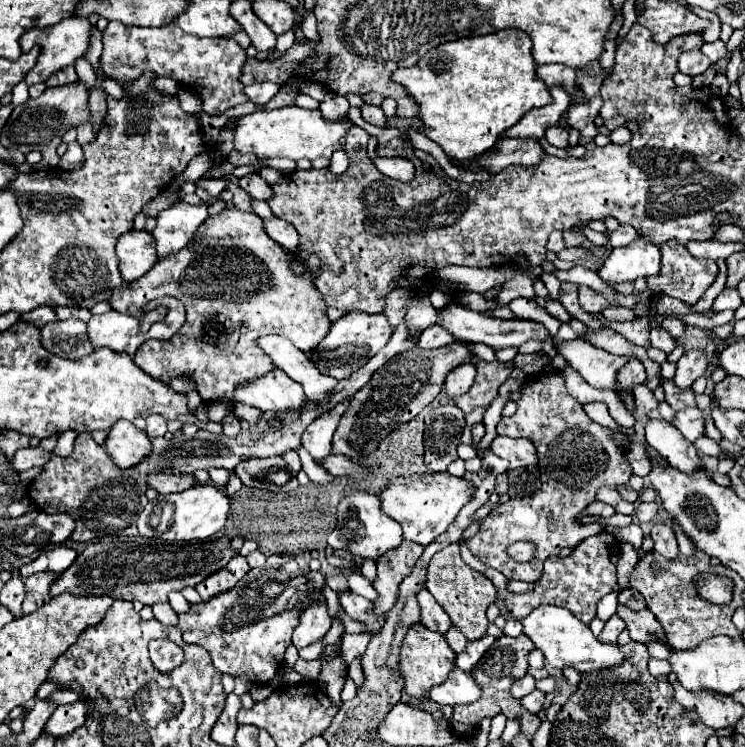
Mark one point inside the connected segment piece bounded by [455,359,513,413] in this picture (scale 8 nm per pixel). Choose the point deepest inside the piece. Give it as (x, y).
(486, 387)

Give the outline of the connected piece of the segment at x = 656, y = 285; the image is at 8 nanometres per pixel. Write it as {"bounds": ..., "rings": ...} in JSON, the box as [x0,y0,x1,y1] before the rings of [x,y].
{"bounds":[645,239,717,303],"rings":[[[669,239],[661,245],[661,255],[663,255],[663,261],[661,261],[661,271],[655,275],[655,277],[649,277],[645,279],[647,281],[647,287],[651,291],[651,295],[669,295],[669,297],[675,297],[675,299],[681,299],[685,303],[697,303],[705,289],[711,287],[711,283],[715,281],[715,273],[717,273],[717,265],[715,261],[711,259],[697,259],[693,257],[685,245],[677,243],[677,239]]]}

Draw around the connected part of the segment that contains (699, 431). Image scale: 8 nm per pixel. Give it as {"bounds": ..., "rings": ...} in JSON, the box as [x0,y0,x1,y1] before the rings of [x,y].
{"bounds":[671,409,705,441],"rings":[[[683,409],[675,415],[675,419],[671,421],[671,425],[681,431],[681,435],[687,441],[695,441],[699,437],[705,435],[705,421],[701,417],[699,409]]]}

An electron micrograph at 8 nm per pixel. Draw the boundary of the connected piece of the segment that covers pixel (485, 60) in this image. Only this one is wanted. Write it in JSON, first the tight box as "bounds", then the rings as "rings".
{"bounds":[391,29,551,161],"rings":[[[521,29],[443,43],[425,53],[411,69],[397,69],[391,79],[403,85],[417,103],[421,133],[437,143],[447,157],[459,161],[489,151],[503,131],[527,111],[551,103],[547,85],[535,73],[531,39]]]}

